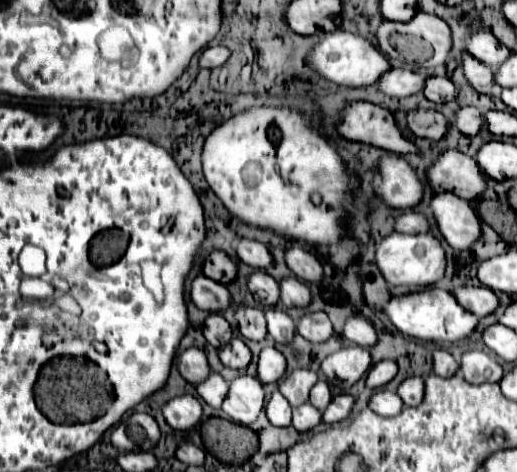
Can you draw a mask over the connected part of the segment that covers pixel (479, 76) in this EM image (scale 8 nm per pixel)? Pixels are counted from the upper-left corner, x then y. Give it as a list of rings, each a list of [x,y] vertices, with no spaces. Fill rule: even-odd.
[[[462,54],[460,56],[460,64],[462,64],[462,70],[464,70],[464,76],[466,80],[470,82],[470,86],[480,92],[480,94],[488,94],[492,90],[492,86],[496,84],[494,82],[494,70],[482,62],[478,62],[474,56],[470,54]]]

